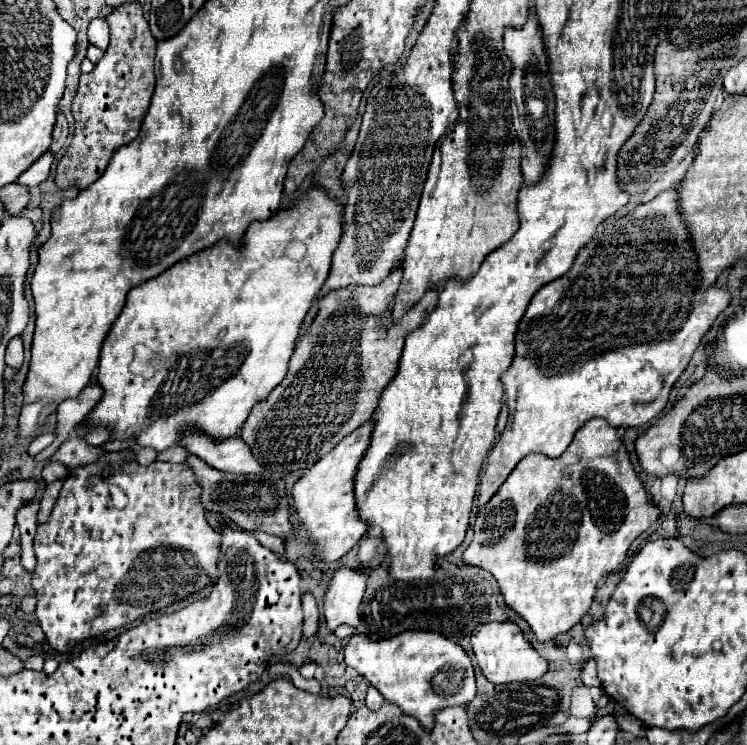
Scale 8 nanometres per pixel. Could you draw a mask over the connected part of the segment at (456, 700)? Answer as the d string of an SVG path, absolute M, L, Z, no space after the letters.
M405 631L397 639L371 641L353 635L345 647L345 663L361 673L385 701L415 717L425 729L435 723L435 713L445 707L469 705L475 699L475 673L467 653L451 639L431 631Z

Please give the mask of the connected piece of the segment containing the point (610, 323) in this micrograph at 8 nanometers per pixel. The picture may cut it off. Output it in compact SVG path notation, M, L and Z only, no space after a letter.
M671 189L663 191L661 195L657 195L655 199L639 205L635 211L623 215L623 217L613 217L605 223L601 223L597 227L595 239L591 239L585 247L579 249L577 259L573 263L573 267L559 279L543 285L531 299L523 319L519 321L517 327L517 335L515 335L515 357L511 367L501 375L501 383L505 387L505 395L507 395L507 405L509 405L509 425L501 431L499 439L493 443L489 455L485 457L483 467L479 469L479 505L485 505L495 493L497 489L503 485L503 481L509 477L509 473L515 469L515 465L527 457L529 453L543 453L547 457L559 457L567 445L571 443L575 431L589 419L593 417L603 417L607 419L609 425L613 425L615 429L619 427L641 427L645 425L649 419L657 417L663 407L667 405L667 397L669 391L673 387L673 383L679 379L679 375L685 371L685 367L691 361L693 351L697 349L697 345L701 343L701 337L709 331L709 327L713 325L713 321L717 319L717 315L729 305L731 295L713 285L709 287L709 291L697 291L699 281L697 281L697 263L695 263L695 255L693 255L693 247L689 243L689 233L685 229L683 223L679 223L679 215L677 215L677 195Z

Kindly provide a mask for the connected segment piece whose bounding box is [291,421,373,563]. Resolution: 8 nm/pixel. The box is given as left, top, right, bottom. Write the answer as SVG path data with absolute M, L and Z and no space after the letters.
M367 421L357 431L349 433L337 447L319 459L291 489L291 501L297 511L301 527L309 533L309 543L313 545L313 555L319 557L323 563L337 563L349 549L357 545L357 541L367 533L365 523L361 523L355 511L353 499L353 463L355 467L369 445L373 423Z

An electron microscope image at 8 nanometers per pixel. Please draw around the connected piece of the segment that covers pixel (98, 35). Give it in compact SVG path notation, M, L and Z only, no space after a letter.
M93 19L89 23L87 35L89 35L89 43L97 45L99 49L105 49L107 43L109 43L109 27L107 27L107 23L103 19Z

